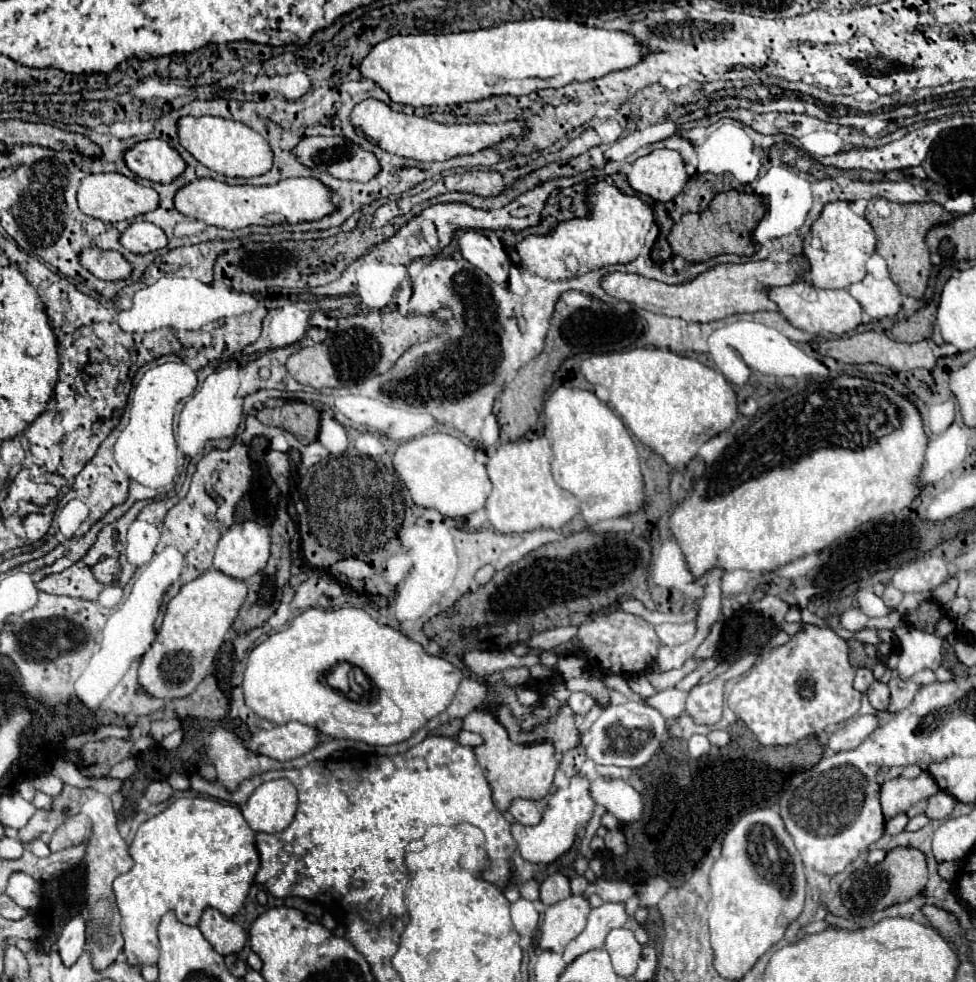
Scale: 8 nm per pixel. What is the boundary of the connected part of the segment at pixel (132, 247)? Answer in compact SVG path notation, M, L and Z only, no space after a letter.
M147 221L131 223L119 241L131 253L149 253L149 251L163 249L167 245L165 233L157 225Z

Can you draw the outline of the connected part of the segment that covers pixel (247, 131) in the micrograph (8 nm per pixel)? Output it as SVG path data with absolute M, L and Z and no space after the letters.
M203 115L203 117L181 117L177 121L179 143L205 167L217 171L225 177L255 177L269 171L273 165L273 153L269 143L251 127L239 121L229 121L223 117Z

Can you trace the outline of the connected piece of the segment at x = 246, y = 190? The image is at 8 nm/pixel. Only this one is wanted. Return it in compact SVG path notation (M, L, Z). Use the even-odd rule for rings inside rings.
M313 177L285 179L281 183L267 187L227 185L217 179L195 179L177 191L173 203L179 213L203 221L205 225L215 225L225 229L243 229L247 225L315 221L335 211L335 203L331 201L331 191Z

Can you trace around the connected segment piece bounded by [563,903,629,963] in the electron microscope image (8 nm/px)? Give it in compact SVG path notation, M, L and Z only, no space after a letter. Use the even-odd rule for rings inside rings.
M603 903L601 907L591 909L587 927L563 951L565 963L571 963L577 955L583 955L585 951L601 947L605 943L605 935L611 929L623 927L627 919L629 915L625 911L625 903Z

